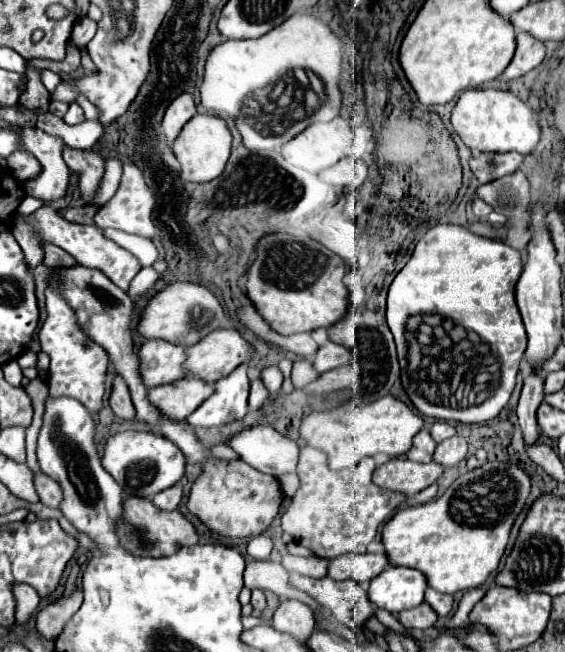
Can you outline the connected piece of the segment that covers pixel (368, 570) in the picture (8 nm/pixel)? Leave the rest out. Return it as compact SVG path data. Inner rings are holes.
M384 551L382 553L362 553L362 555L350 553L350 555L332 559L328 575L338 581L354 579L358 583L366 583L388 567L392 567L392 563L388 561L388 555Z

